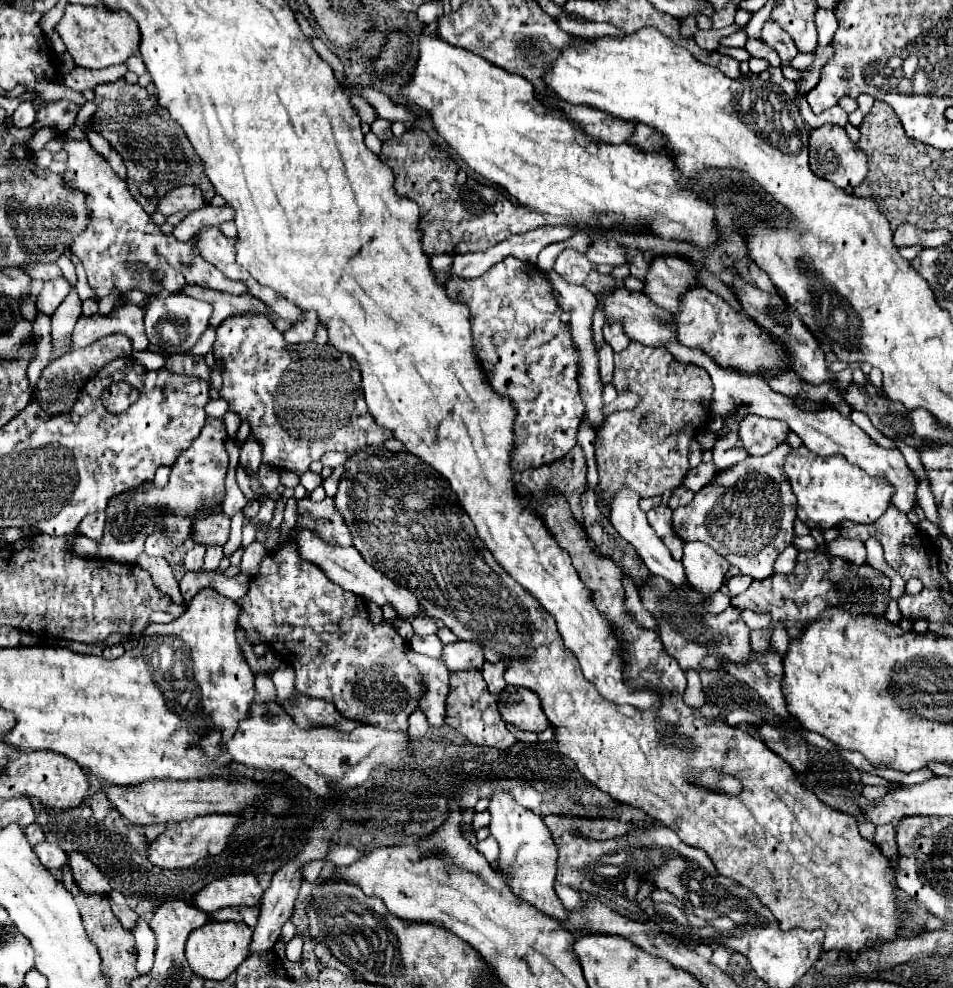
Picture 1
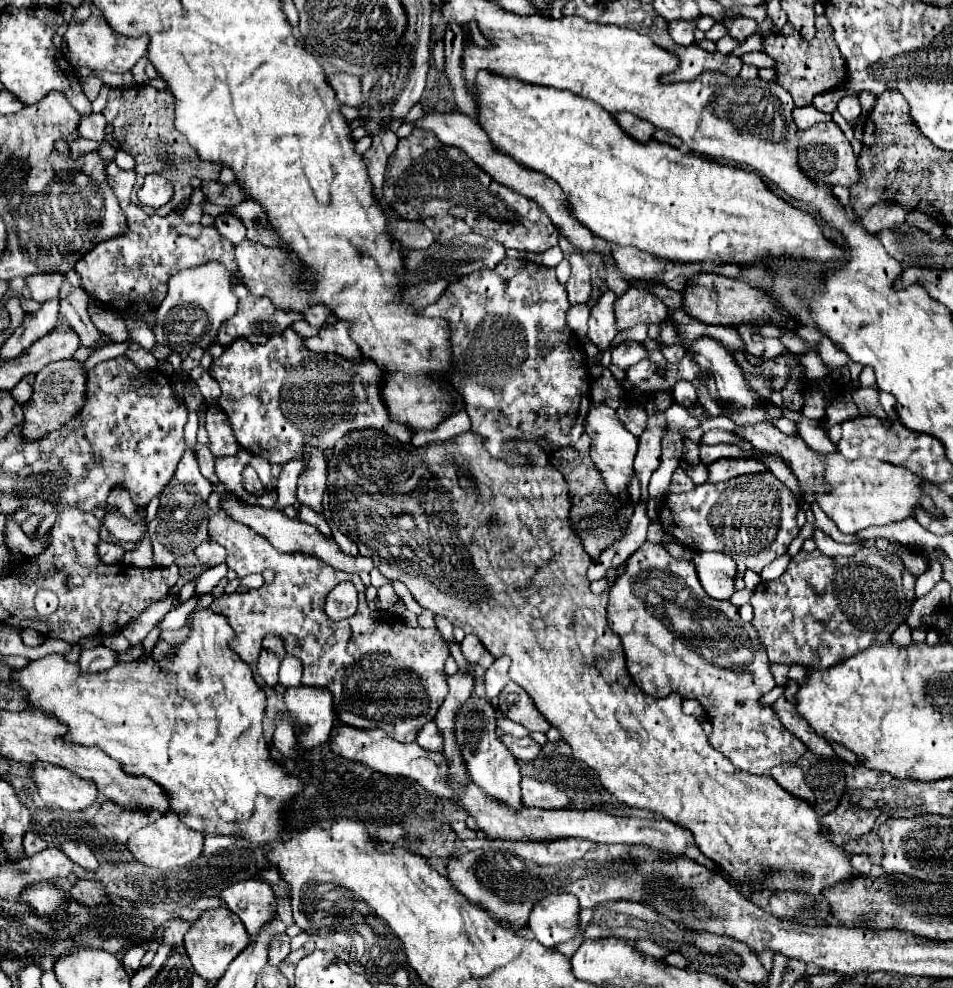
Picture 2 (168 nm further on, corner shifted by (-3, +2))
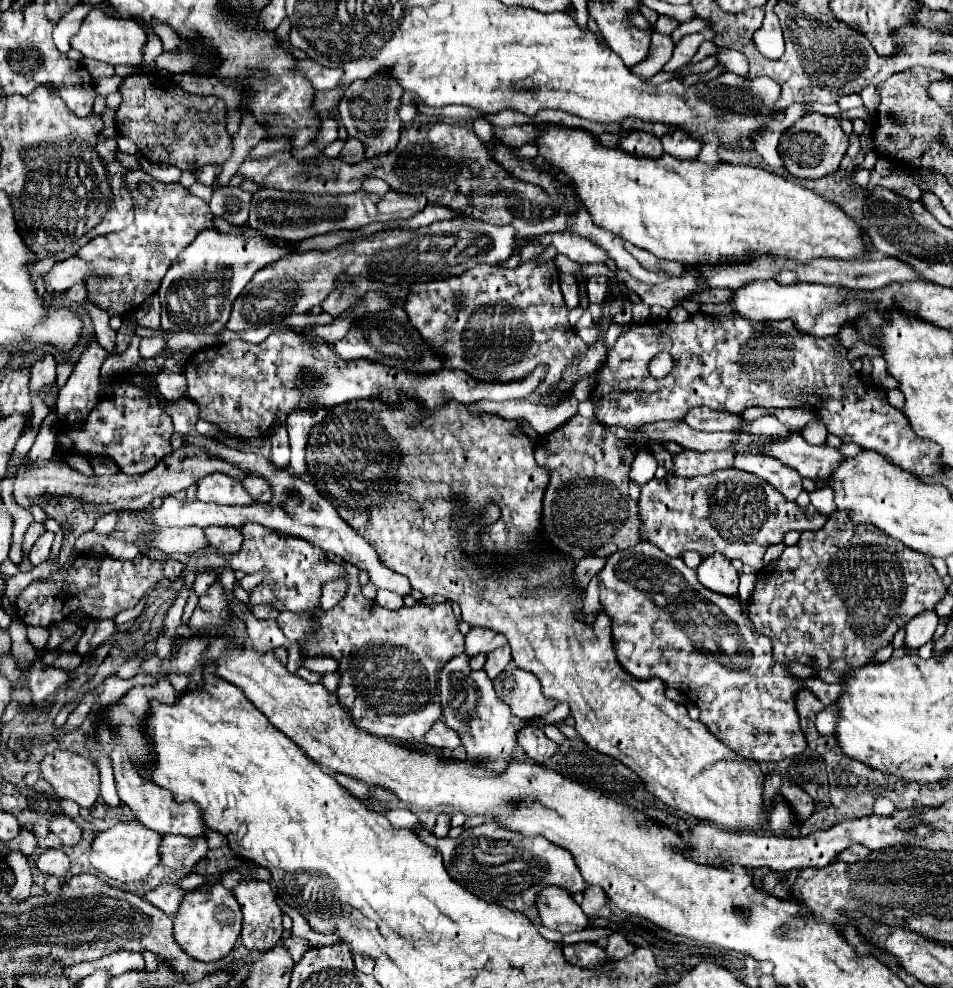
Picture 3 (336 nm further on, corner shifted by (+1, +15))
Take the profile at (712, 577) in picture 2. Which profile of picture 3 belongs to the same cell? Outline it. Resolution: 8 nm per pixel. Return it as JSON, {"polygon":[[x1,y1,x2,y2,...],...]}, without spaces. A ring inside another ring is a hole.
{"polygon":[[715,552,713,556,703,558,697,568,697,574,705,588,711,588,713,592,727,594,727,596,737,594,739,574,723,554]]}

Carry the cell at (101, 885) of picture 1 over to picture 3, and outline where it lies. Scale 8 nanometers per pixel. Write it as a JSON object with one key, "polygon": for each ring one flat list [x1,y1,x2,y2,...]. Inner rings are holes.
{"polygon":[[55,818,49,824,49,830,57,834,65,846,75,846,81,840,81,828,69,818]]}

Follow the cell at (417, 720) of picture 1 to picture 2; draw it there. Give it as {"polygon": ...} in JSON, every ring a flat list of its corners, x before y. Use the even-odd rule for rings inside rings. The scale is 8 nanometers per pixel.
{"polygon":[[433,721,427,723,427,725,419,731,417,743,419,743,423,749,427,749,427,751,441,751,441,749,443,749,443,737,441,737,441,733,439,733,439,729,437,729,437,725,435,725]]}

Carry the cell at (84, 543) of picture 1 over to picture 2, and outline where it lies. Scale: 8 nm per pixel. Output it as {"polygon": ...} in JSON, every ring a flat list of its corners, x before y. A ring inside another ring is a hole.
{"polygon":[[99,543,99,557,103,563,121,563,123,561,123,555,127,551,123,549,121,543,115,543,115,545,109,545,109,543]]}

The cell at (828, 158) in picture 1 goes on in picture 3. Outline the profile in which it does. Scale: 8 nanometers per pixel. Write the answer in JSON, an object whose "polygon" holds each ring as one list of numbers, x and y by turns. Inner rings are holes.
{"polygon":[[813,112,813,114,805,114,783,134,779,142,779,154,791,176,823,178,827,174,833,174,839,168,847,152,847,146,849,146,849,138,841,130,841,122,833,116,823,116,823,114]]}

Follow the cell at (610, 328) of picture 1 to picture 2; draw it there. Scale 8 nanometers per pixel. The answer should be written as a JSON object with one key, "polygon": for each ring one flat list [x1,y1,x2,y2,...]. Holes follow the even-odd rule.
{"polygon":[[629,287,627,293,617,297,615,301,615,319,619,331,625,331,637,323,657,325,667,315,669,309,663,305,663,301,651,293,645,293,643,289]]}

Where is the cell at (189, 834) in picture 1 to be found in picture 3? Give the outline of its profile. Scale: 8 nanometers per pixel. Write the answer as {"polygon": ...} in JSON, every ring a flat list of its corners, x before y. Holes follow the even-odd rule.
{"polygon":[[127,820,127,822,119,822,117,826,101,832,91,846,91,866,113,878,119,880,123,884,133,884,139,882,141,878,145,878,149,874,149,870,157,864,161,864,161,842,163,842,163,834,161,832,153,832,149,828,145,828,143,824,139,824,139,820]]}

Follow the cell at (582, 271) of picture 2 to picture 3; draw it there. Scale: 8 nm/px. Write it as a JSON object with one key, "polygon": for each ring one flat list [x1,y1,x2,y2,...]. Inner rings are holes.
{"polygon":[[561,274,559,286,561,286,561,292,563,292,563,296,565,296,567,306,569,306,569,308,579,306,579,286,577,286,577,278,571,276,571,274]]}

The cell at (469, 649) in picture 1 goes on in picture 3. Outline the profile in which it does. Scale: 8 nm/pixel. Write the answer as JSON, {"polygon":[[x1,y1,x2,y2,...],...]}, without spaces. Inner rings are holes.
{"polygon":[[471,628,469,634,465,636,465,654,467,656,477,656,477,654,489,654,501,644,505,644,505,636,493,630,485,628]]}

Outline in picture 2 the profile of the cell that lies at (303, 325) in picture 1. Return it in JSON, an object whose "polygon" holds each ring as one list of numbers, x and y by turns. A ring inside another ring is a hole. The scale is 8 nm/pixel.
{"polygon":[[337,321,337,325,331,327,321,327,321,333,305,339,305,345,311,351,319,351,319,353,337,353,341,357,345,357,347,361,365,361,365,357,361,355,359,347,355,345,355,341,349,337,349,325,347,321]]}

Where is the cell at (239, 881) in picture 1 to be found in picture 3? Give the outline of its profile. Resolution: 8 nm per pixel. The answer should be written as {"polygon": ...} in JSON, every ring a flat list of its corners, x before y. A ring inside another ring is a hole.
{"polygon":[[249,878,249,880,241,880,231,892,237,898,237,902,241,906,241,912,243,912,243,932,241,932,243,946,249,952,251,950,267,952,269,948,273,948,281,940,281,934,283,934,283,926,281,926,283,912,277,904,277,894,271,888,271,884,263,882,263,880]]}

